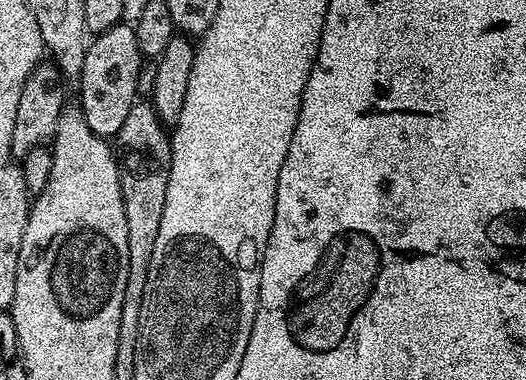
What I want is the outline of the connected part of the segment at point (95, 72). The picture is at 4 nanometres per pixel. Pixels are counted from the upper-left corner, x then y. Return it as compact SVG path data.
M117 23L107 32L98 33L86 45L84 69L77 81L77 104L85 122L89 122L89 130L93 130L93 134L104 138L118 136L129 110L137 102L135 87L140 65L141 53L137 46L135 29L130 23Z

